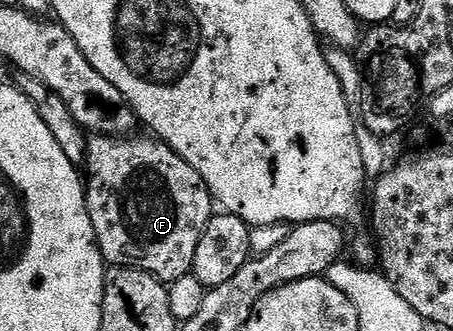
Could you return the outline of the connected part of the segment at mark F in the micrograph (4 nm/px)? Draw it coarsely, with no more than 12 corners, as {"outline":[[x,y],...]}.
{"outline":[[95,135],[87,210],[104,262],[194,270],[213,198],[154,136]]}

